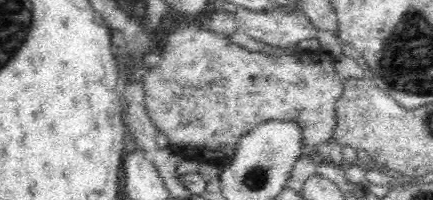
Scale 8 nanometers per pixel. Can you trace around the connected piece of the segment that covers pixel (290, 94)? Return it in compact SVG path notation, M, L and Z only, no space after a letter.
M189 23L169 26L166 46L161 49L162 61L157 69L143 79L146 88L146 112L171 143L177 155L193 156L197 150L215 151L217 162L230 162L236 157L239 144L246 134L263 126L265 122L279 121L295 126L298 148L313 157L318 146L325 145L336 129L337 102L345 92L346 80L339 76L334 59L325 51L305 51L295 48L291 54L265 54L249 52L230 43L223 35L204 30Z

